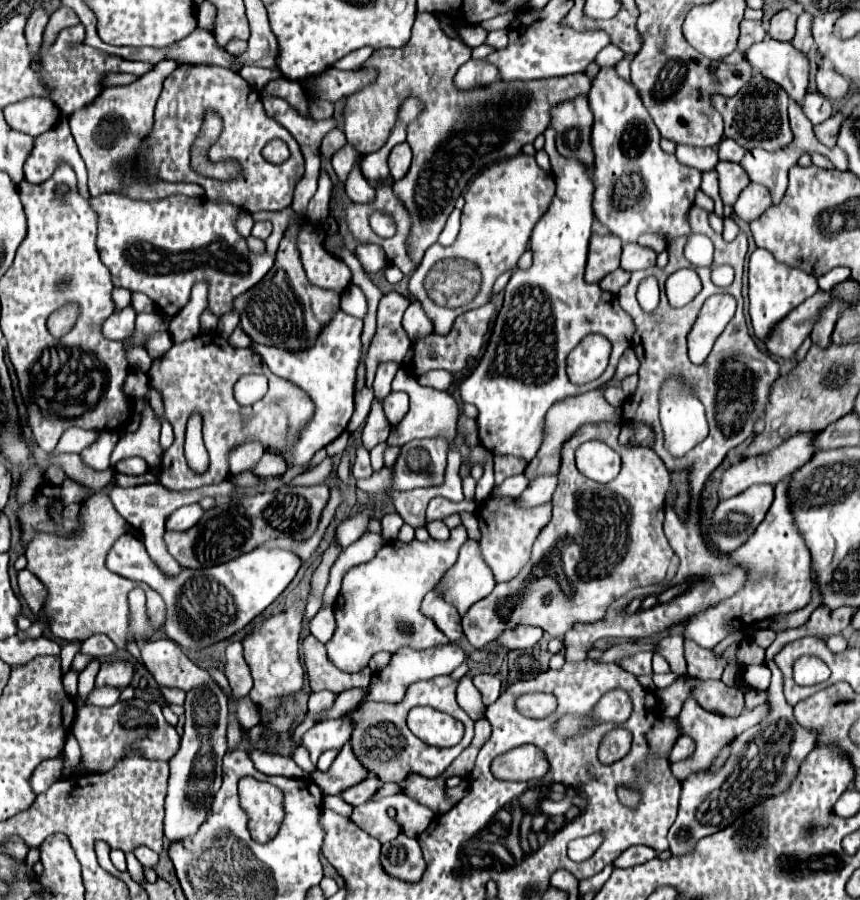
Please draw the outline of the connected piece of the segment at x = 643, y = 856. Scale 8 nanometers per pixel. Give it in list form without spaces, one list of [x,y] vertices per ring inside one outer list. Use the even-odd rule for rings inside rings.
[[[635,845],[635,847],[629,847],[627,851],[623,851],[615,861],[613,865],[615,867],[635,867],[635,865],[641,865],[641,863],[647,863],[651,859],[657,857],[657,851],[653,847],[643,847],[643,845]]]

